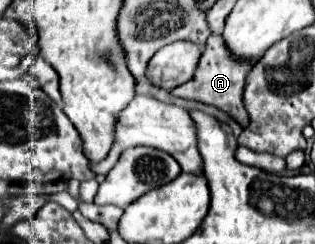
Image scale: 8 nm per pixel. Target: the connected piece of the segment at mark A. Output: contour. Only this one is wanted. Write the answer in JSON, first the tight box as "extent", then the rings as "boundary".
{"extent":[173,34,253,128],"boundary":[[[211,34],[209,40],[207,40],[207,46],[203,50],[201,62],[195,70],[195,76],[189,82],[177,86],[173,90],[173,94],[181,96],[181,98],[199,100],[199,102],[217,106],[223,112],[231,114],[245,128],[245,126],[249,126],[249,114],[243,106],[243,88],[245,88],[245,78],[247,78],[251,68],[253,68],[253,62],[237,62],[233,58],[233,54],[229,54],[229,50],[225,50],[225,42],[221,42],[221,36]]]}

